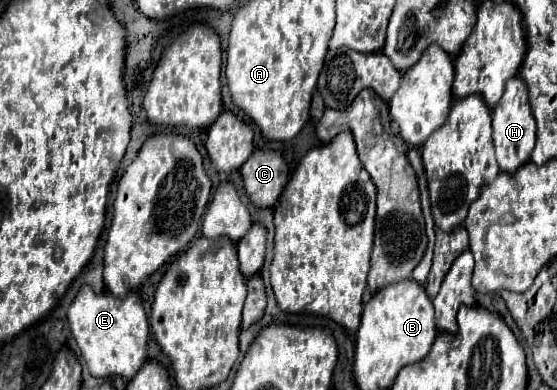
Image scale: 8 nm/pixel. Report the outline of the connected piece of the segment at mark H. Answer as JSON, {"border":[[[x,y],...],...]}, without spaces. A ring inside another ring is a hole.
{"border":[[[512,77],[506,81],[504,95],[500,103],[492,109],[492,129],[494,129],[494,147],[496,159],[502,171],[514,173],[522,163],[530,161],[534,143],[536,143],[536,121],[528,103],[528,87],[520,77]]]}

